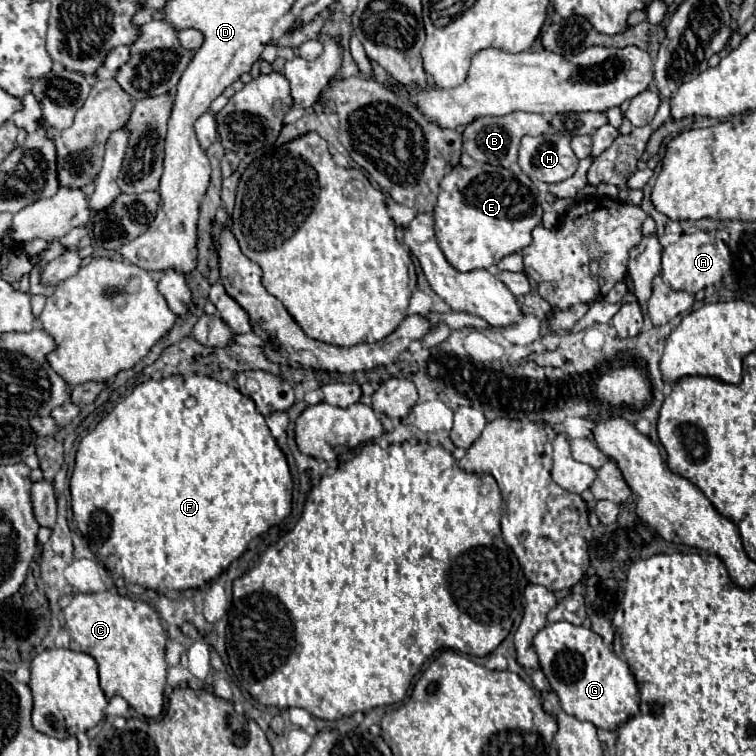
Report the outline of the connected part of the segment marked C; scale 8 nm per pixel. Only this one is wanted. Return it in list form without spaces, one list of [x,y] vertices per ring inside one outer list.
[[[113,590],[101,593],[75,593],[71,603],[63,609],[65,615],[65,629],[71,637],[71,649],[89,653],[99,665],[99,679],[103,693],[111,699],[115,695],[123,697],[139,715],[153,719],[159,717],[163,711],[165,699],[165,677],[167,677],[167,663],[165,663],[165,645],[167,645],[167,631],[161,625],[159,613],[145,601],[133,601],[127,596],[113,593]]]

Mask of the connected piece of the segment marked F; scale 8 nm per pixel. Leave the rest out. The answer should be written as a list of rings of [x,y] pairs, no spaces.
[[[173,375],[161,381],[149,379],[137,385],[131,395],[119,401],[115,409],[81,439],[75,455],[75,469],[70,477],[73,515],[91,551],[99,557],[99,561],[109,569],[113,577],[123,577],[127,583],[137,583],[157,593],[163,593],[163,589],[185,591],[191,587],[203,587],[207,581],[219,577],[235,559],[243,555],[251,539],[263,535],[273,525],[279,525],[291,513],[291,493],[293,477],[287,459],[279,449],[277,441],[273,439],[263,415],[253,405],[253,399],[245,397],[243,393],[239,393],[239,389],[227,383],[221,383],[205,375]]]

